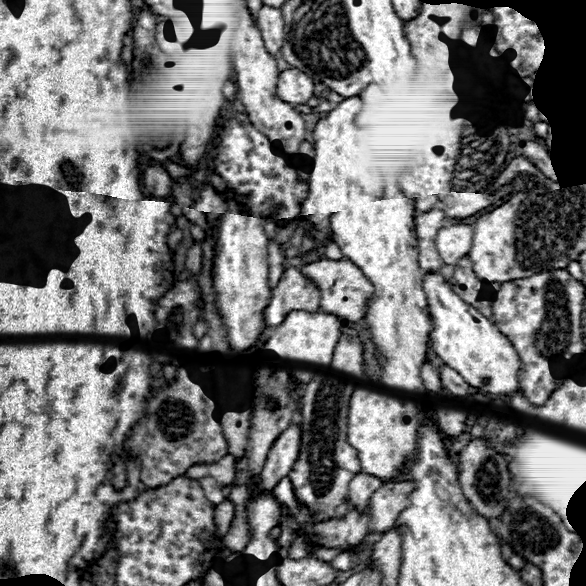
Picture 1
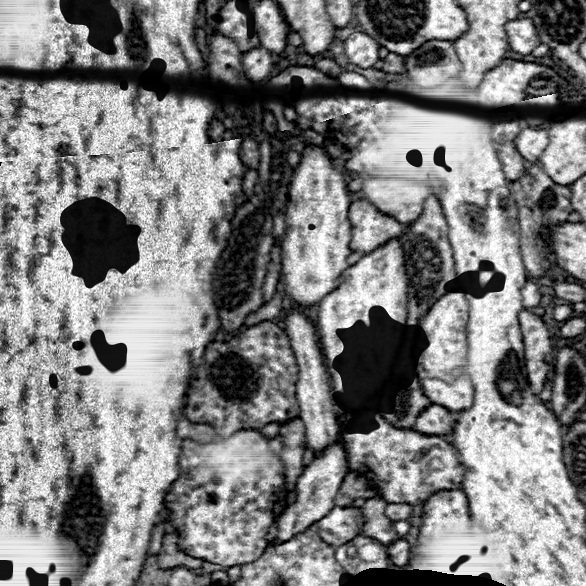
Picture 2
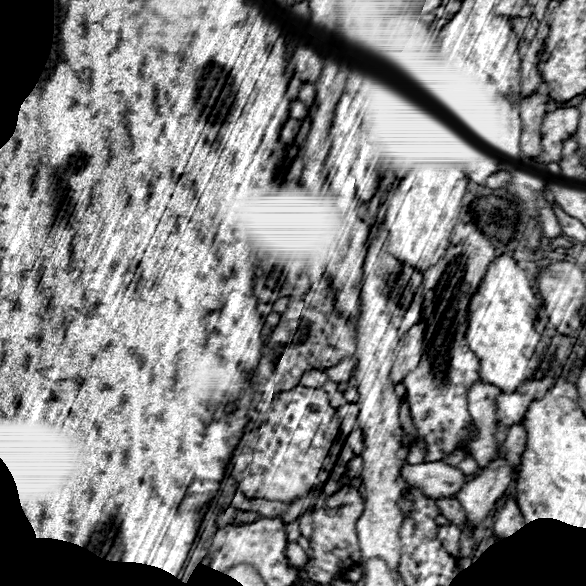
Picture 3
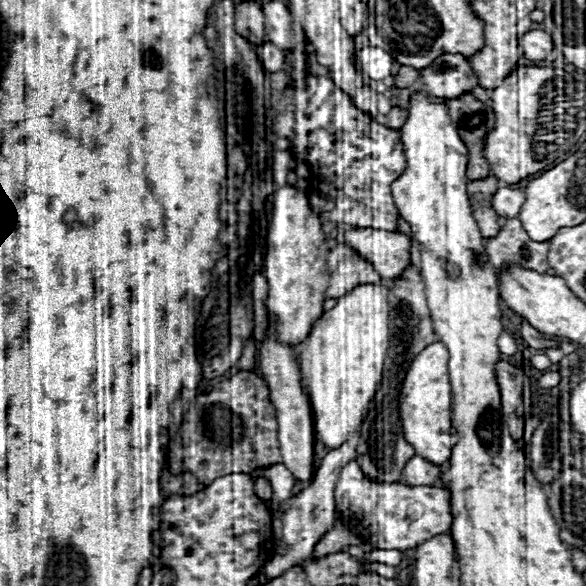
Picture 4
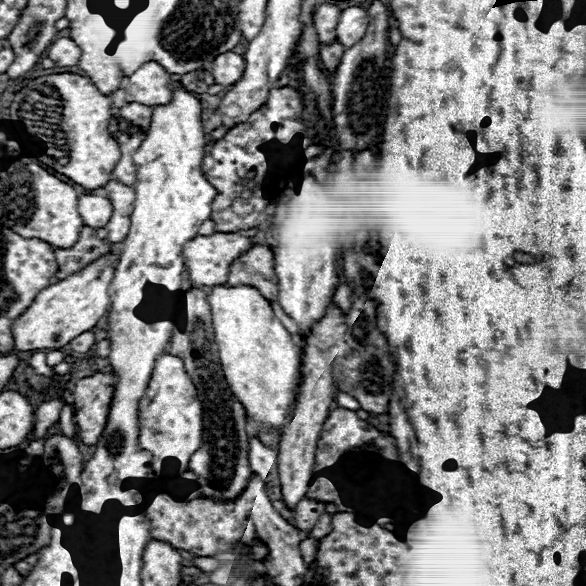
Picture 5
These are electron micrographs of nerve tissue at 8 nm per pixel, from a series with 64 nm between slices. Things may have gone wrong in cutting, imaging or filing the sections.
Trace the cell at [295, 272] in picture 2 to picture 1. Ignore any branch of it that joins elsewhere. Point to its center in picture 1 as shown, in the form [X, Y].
[240, 275]

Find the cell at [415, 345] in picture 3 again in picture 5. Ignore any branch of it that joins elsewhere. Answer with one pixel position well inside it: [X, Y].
[284, 566]

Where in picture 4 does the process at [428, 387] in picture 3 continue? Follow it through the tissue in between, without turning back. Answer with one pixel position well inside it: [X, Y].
[382, 453]

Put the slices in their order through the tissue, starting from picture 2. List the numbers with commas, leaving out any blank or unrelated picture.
2, 4, 5, 1, 3

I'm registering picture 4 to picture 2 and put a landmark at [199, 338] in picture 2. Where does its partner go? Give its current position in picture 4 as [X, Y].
[179, 392]

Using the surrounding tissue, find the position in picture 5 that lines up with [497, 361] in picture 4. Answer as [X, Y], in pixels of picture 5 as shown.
[107, 370]

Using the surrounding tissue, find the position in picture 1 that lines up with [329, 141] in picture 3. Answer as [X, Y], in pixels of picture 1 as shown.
[216, 253]

